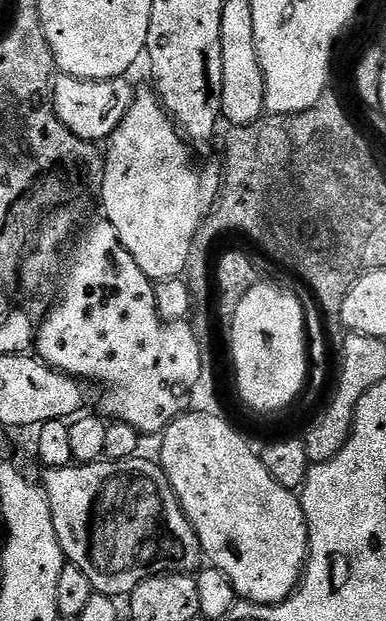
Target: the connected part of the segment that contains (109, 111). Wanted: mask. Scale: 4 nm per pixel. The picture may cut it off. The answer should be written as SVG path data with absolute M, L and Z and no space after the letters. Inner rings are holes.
M62 74L54 77L49 93L55 117L77 138L92 142L106 141L125 118L133 99L133 91L123 78L114 80L78 80ZM100 140L100 141L99 141Z

